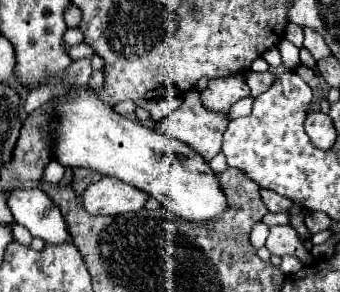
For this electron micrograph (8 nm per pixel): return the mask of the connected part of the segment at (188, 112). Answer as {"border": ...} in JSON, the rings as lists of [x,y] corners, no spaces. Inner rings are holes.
{"border":[[[196,100],[194,104],[184,102],[178,110],[158,122],[154,130],[192,146],[196,154],[210,162],[220,152],[222,134],[228,122],[230,120],[224,114],[210,112],[202,106],[200,100]]]}

